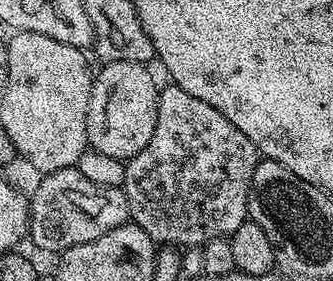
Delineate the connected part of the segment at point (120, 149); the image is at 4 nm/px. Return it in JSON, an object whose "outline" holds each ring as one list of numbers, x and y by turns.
{"outline":[[106,62,100,68,101,71,98,69,94,73,87,104,88,149,122,160,134,158,139,152,143,152,143,148,147,148,147,140,151,140,151,132,155,132,159,82,153,79,150,67,140,62]]}

